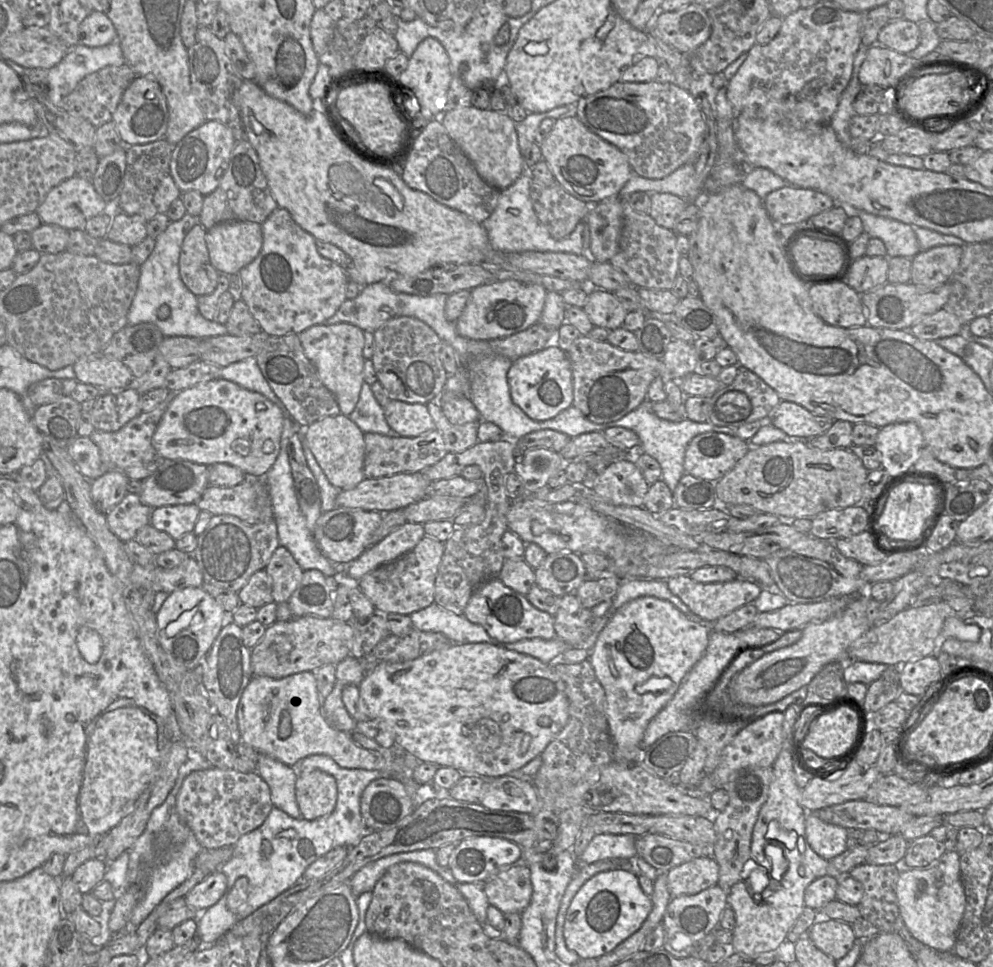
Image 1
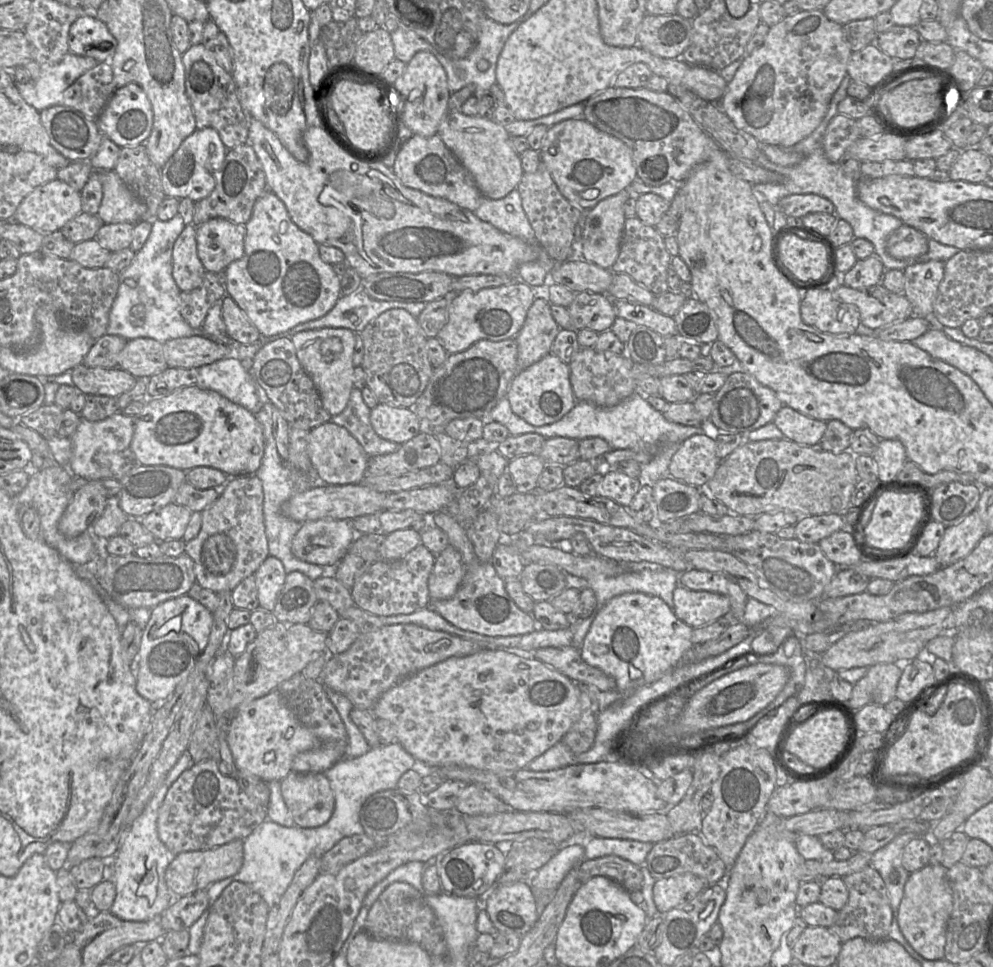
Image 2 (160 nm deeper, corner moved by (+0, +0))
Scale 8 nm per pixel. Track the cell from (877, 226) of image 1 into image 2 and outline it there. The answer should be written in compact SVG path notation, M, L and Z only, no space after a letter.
M831 98L828 110L815 130L806 137L801 144L802 155L807 156L802 159L802 162L793 167L770 164L763 152L759 152L756 156L755 163L762 167L780 173L784 179L779 183L757 183L751 184L754 190L762 193L767 201L774 207L777 206L779 200L791 194L807 194L813 193L830 200L834 205L835 214L839 219L847 221L854 233L854 238L864 238L870 241L874 246L874 255L876 255L883 263L886 270L899 269L904 270L907 266L920 263L914 260L898 260L890 256L886 251L886 240L888 236L900 228L904 223L892 216L877 210L874 210L859 200L856 194L857 179L855 177L848 177L838 163L831 162L827 159L823 150L823 137L826 128L832 118L838 113L836 103Z

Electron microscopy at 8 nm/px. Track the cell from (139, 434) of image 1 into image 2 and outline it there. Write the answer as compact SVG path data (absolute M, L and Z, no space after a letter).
M117 412L101 421L81 420L70 437L72 456L68 469L74 477L82 477L86 480L120 480L130 470L139 466L131 448L136 419L137 415L130 416Z

